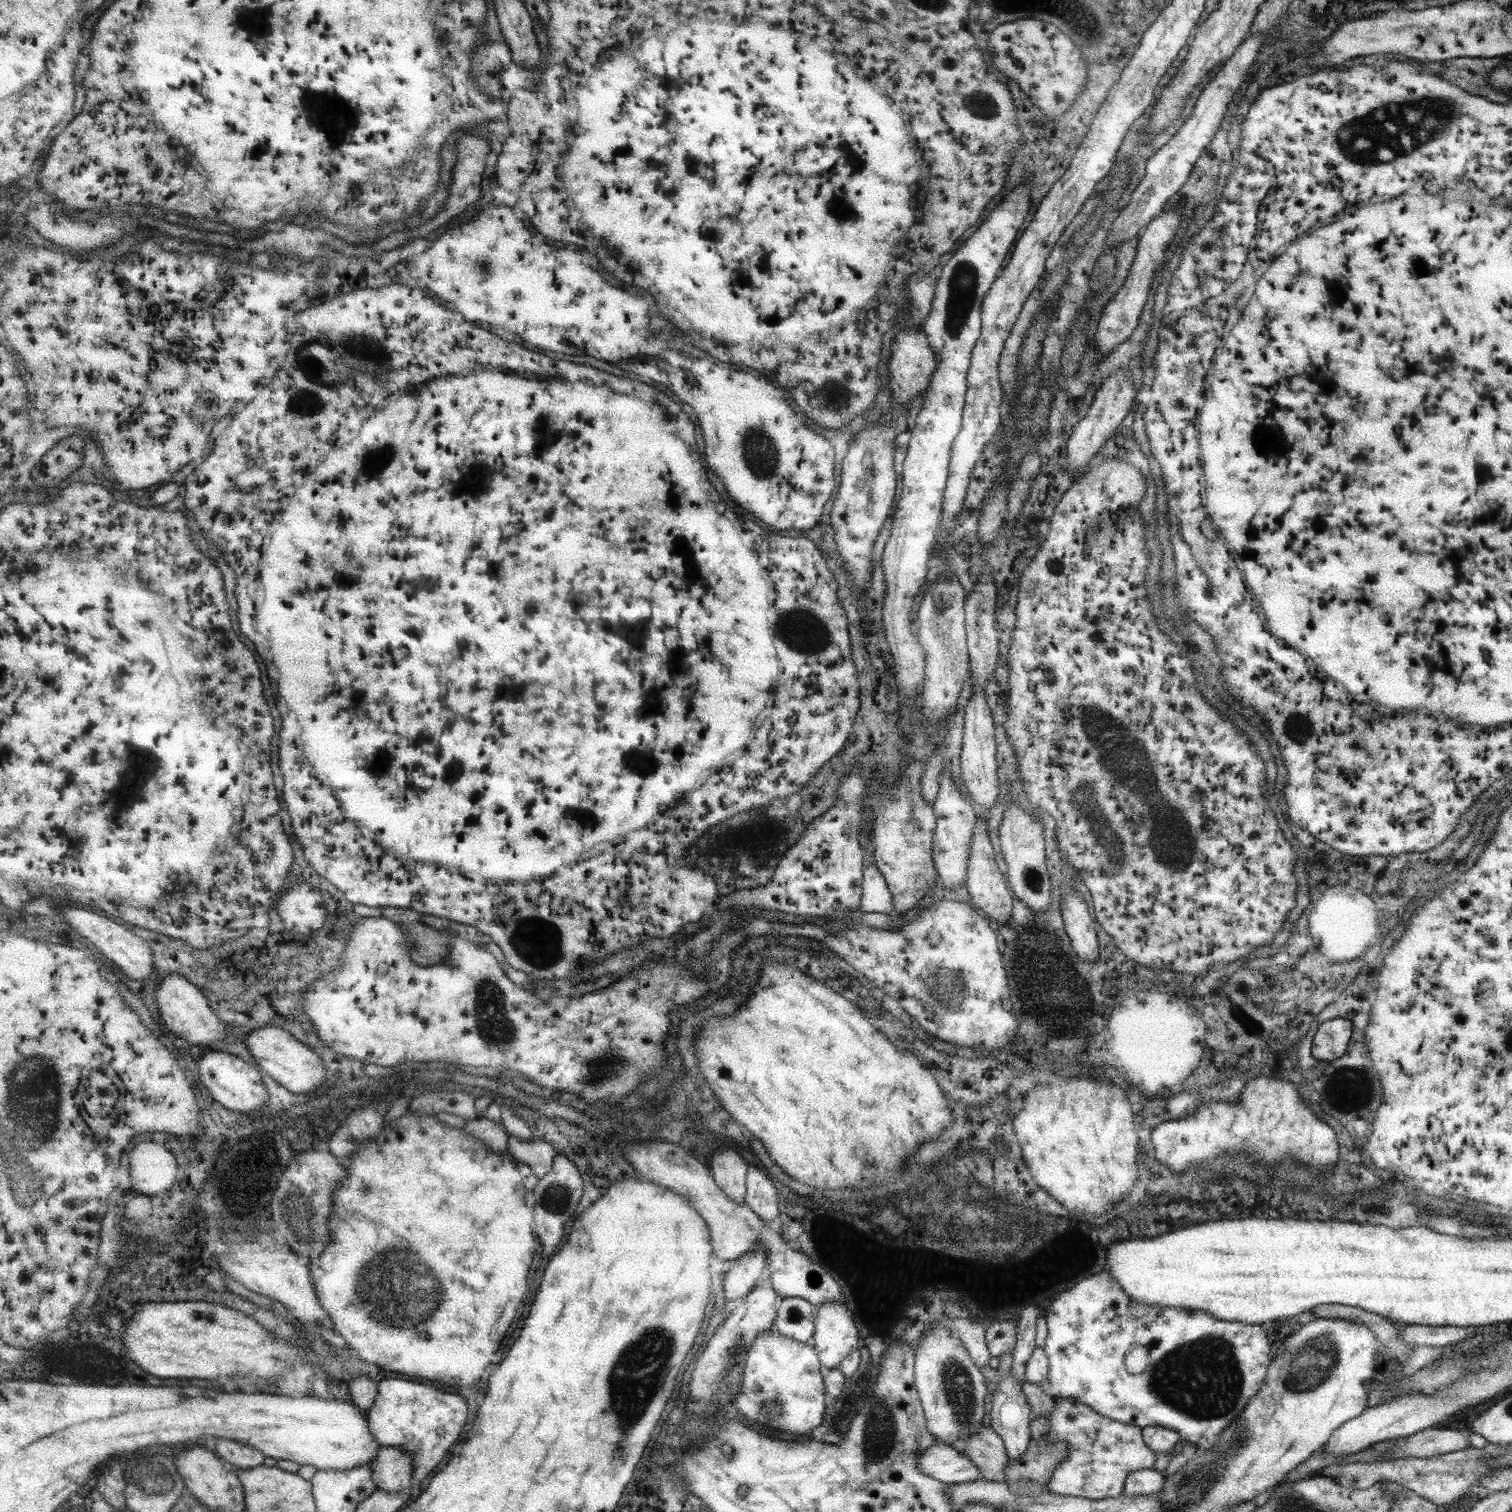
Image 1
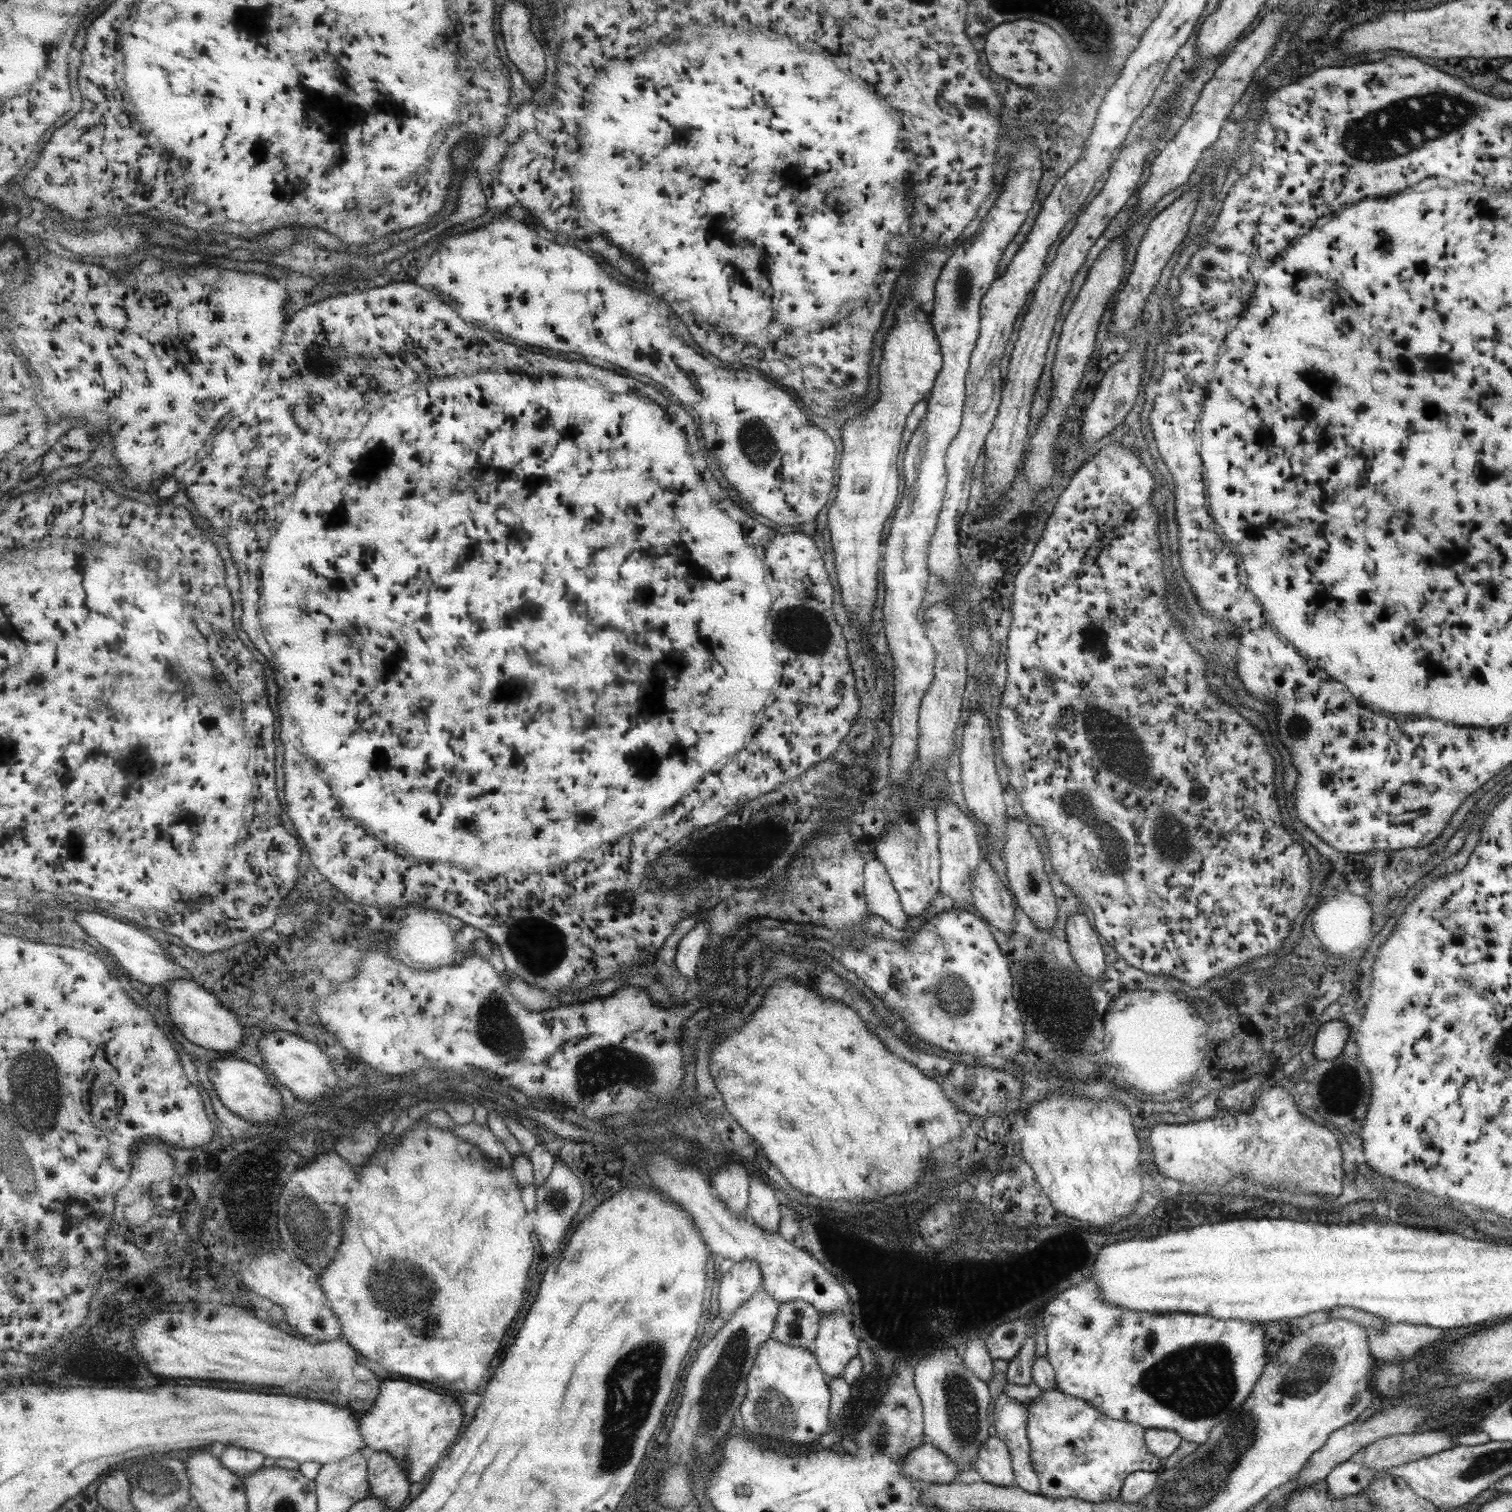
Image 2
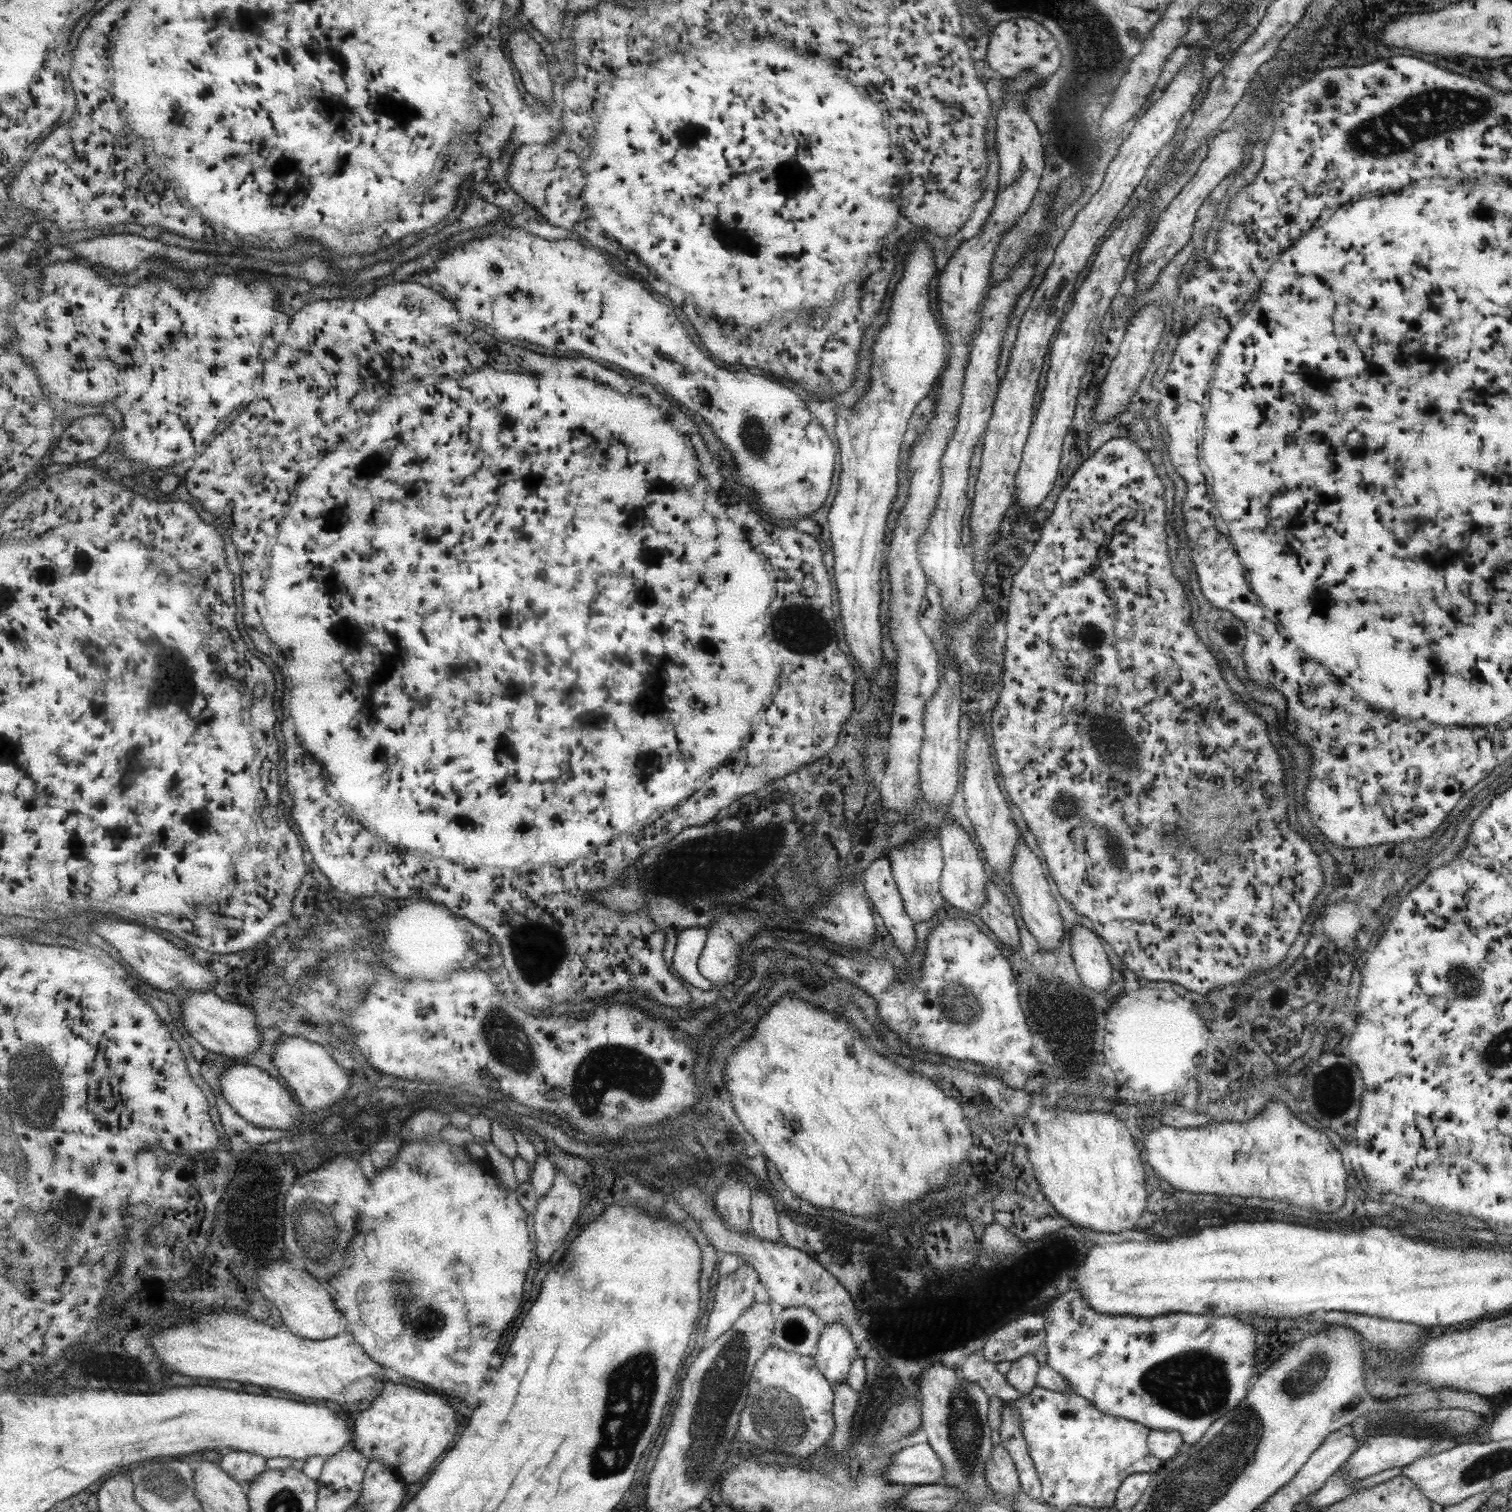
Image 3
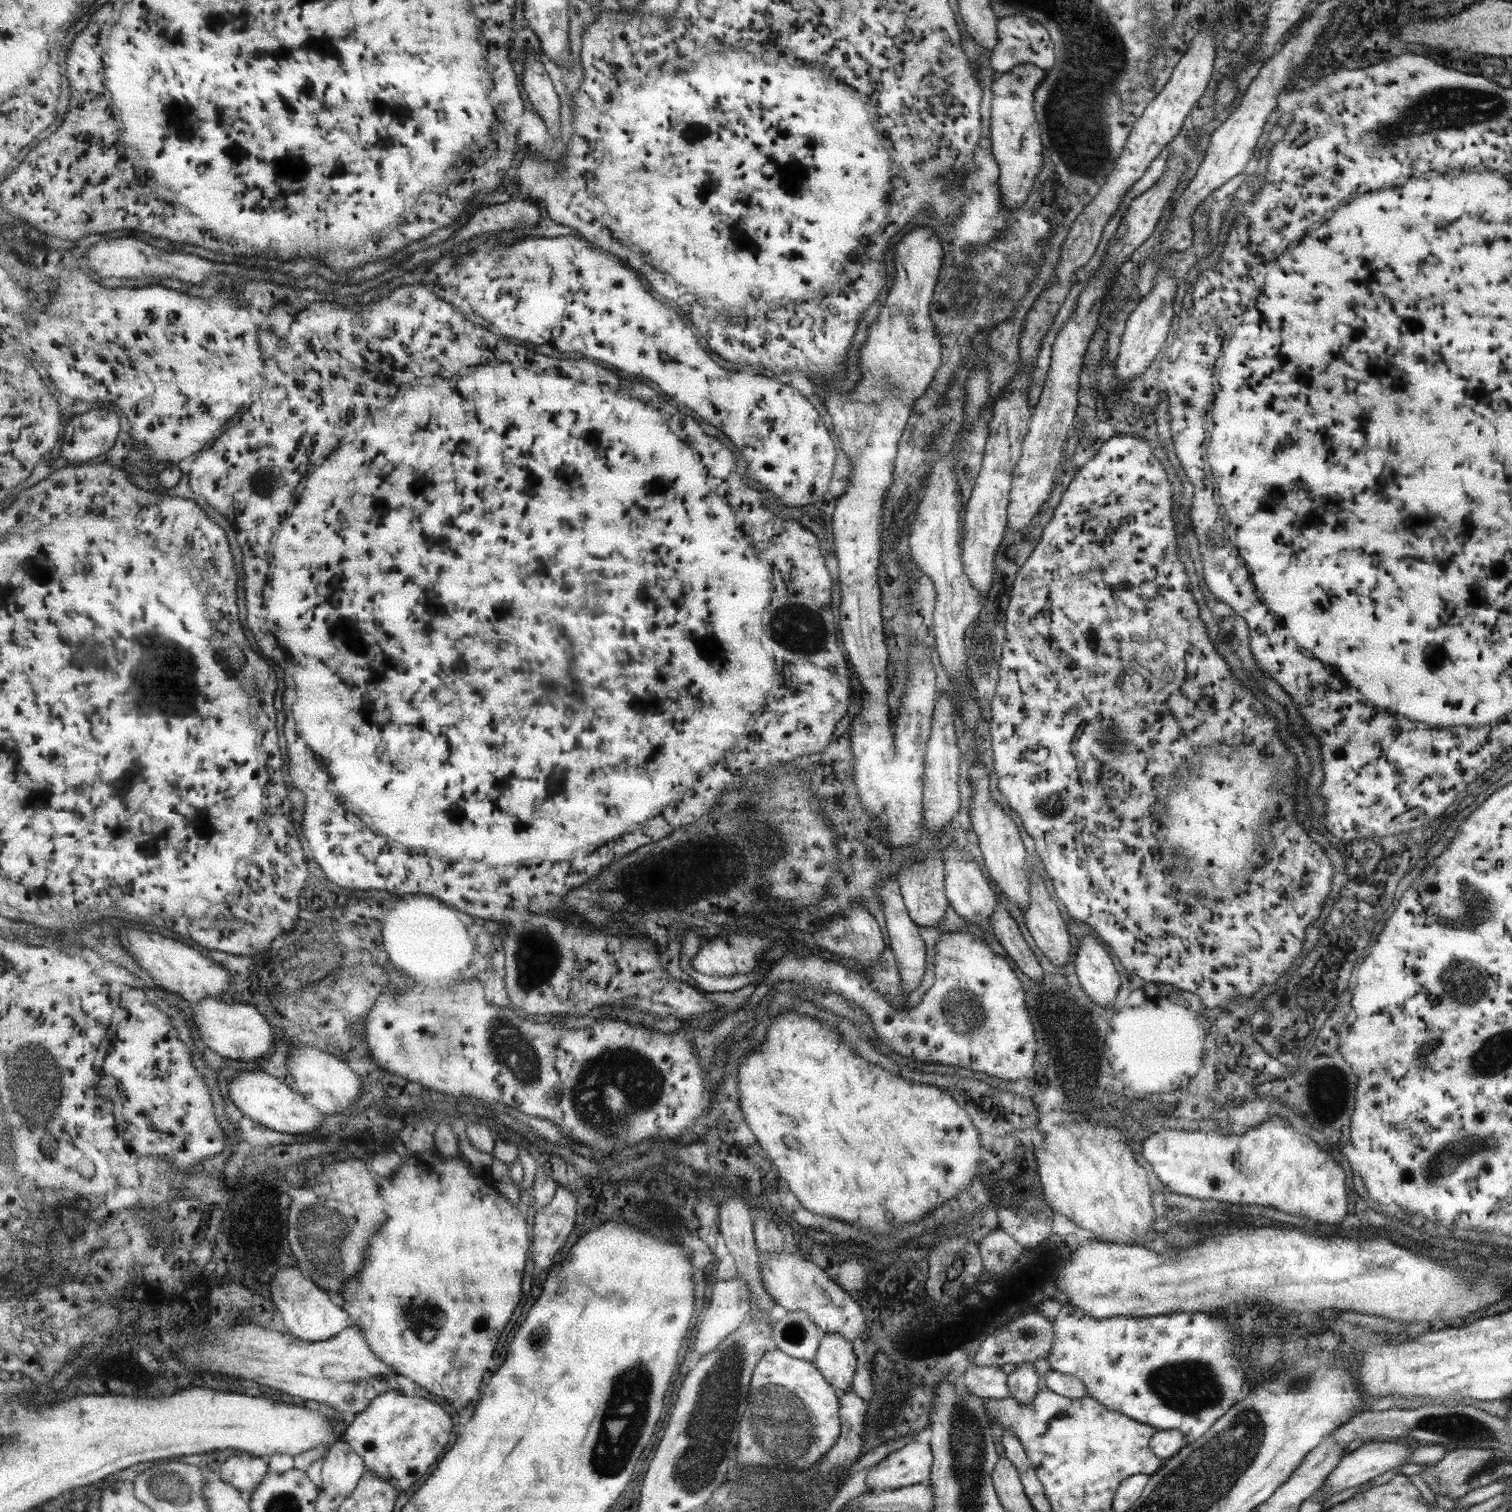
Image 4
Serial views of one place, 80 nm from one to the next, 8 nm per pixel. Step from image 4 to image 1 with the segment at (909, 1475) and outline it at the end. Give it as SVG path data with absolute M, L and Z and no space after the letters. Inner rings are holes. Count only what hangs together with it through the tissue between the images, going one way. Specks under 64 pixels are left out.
M943 1443L932 1445L918 1456L918 1469L946 1485L971 1482L980 1476L980 1470L967 1455Z

